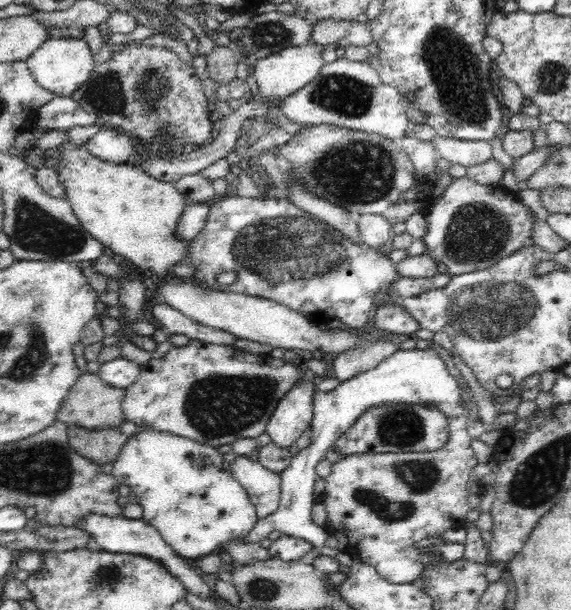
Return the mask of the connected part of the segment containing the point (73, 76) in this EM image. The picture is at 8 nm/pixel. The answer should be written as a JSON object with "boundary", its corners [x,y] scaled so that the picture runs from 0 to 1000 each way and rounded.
{"boundary":[[[128,61],[81,66],[47,95],[46,103],[70,144],[107,157],[121,157],[135,149],[156,131],[163,111],[170,107],[152,66]]]}

